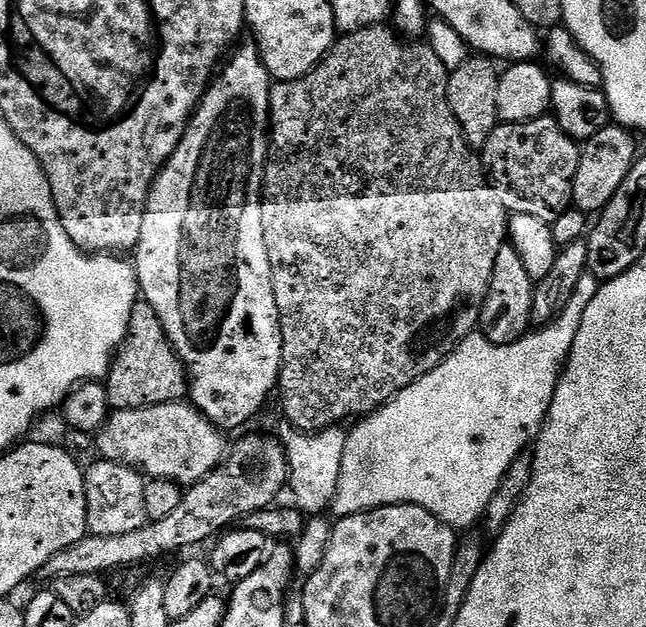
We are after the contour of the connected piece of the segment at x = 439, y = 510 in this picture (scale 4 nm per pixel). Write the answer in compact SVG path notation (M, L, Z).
M589 272L585 273L578 282L577 289L574 290L574 295L570 298L566 310L557 320L529 331L527 336L515 340L513 344L495 344L482 334L467 336L437 368L430 370L421 380L416 380L408 388L402 389L393 400L379 405L371 416L361 419L355 425L357 428L353 432L347 433L348 441L346 450L342 454L342 470L338 478L338 490L336 497L332 500L331 511L336 512L337 517L341 517L353 516L359 512L367 512L370 508L381 508L387 504L417 504L430 510L430 514L437 516L442 523L450 525L453 530L468 530L479 525L486 506L490 506L490 498L494 498L494 490L498 490L498 482L502 482L506 470L510 470L510 464L526 451L543 430L544 421L548 418L548 411L560 381L560 373L564 365L568 363L568 355L574 346L574 334L578 334L578 326L582 326L582 314L586 314L586 306L590 306L590 301L597 294L600 286L601 281L595 275Z

